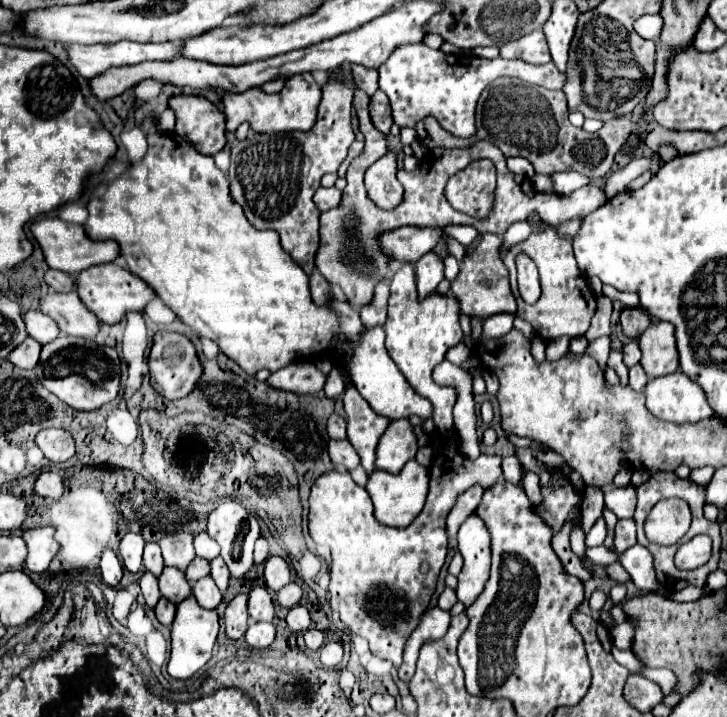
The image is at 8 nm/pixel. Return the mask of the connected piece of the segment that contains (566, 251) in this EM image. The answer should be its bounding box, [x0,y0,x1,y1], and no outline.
[504,228,596,340]

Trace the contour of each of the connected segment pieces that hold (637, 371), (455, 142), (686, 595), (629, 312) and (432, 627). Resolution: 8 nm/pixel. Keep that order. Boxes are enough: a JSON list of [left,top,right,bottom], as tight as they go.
[[630,364,648,392],[416,116,468,148],[671,586,708,602],[620,308,652,338],[398,606,450,682]]

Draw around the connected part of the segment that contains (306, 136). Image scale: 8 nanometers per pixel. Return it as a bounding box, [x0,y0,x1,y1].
[230,74,354,276]

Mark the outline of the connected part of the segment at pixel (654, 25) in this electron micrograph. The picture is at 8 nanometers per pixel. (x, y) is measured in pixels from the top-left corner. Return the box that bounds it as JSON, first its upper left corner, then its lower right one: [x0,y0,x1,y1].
[634,14,662,40]

